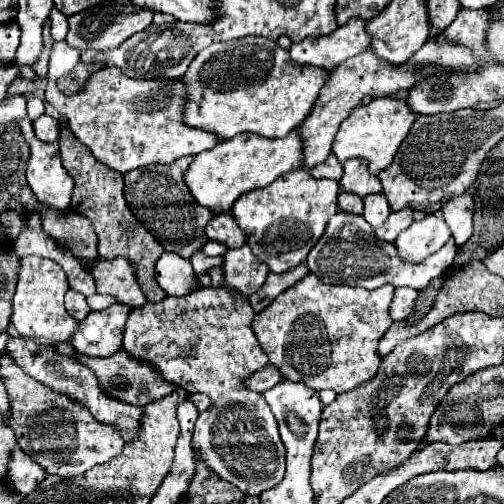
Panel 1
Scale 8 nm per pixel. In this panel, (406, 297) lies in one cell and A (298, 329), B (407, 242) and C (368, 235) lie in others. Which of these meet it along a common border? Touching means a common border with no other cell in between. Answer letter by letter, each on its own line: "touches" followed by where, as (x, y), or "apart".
A: touches (390, 304)
B: apart
C: touches (408, 286)

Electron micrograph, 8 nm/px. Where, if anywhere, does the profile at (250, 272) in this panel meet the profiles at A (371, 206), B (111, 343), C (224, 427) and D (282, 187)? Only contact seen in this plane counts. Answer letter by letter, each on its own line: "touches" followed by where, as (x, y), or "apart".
A: apart
B: apart
C: touches (237, 290)
D: touches (257, 257)

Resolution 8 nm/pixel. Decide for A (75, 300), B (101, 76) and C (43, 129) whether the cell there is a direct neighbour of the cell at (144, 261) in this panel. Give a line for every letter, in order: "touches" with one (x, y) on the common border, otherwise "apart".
A: apart
B: touches (91, 151)
C: touches (58, 134)

